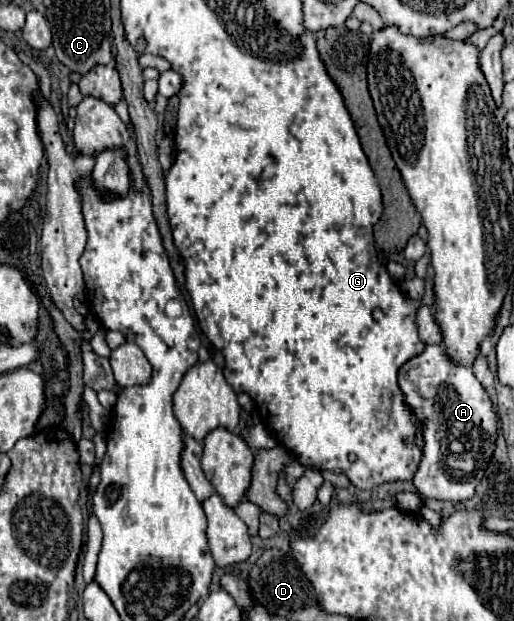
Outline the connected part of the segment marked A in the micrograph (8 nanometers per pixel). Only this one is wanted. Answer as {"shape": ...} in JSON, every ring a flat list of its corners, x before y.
{"shape":[[426,345,426,349,420,355,408,359,398,369,398,385,404,395,404,405,420,423,422,459,412,479,414,487,428,499,452,503,470,499,476,493,476,485,484,477,488,455,494,455,498,439,498,417,494,413,494,403,490,395,478,383,470,367,454,367,454,363,450,363,450,359,442,355,442,345]]}

